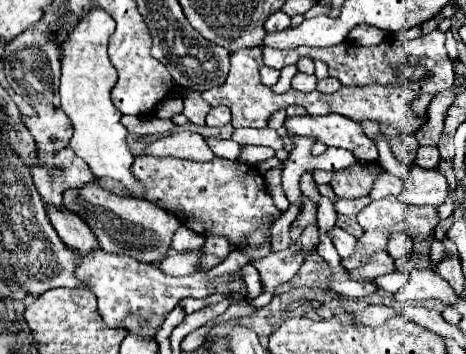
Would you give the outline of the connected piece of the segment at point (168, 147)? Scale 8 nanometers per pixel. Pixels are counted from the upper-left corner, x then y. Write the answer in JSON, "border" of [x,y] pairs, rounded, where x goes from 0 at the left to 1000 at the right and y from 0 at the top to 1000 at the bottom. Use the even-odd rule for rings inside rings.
{"border":[[[373,373],[326,401],[313,418],[313,435],[330,441],[378,441],[378,446],[412,446],[425,458],[451,458],[464,435],[451,424],[442,395],[429,379],[412,373]]]}

